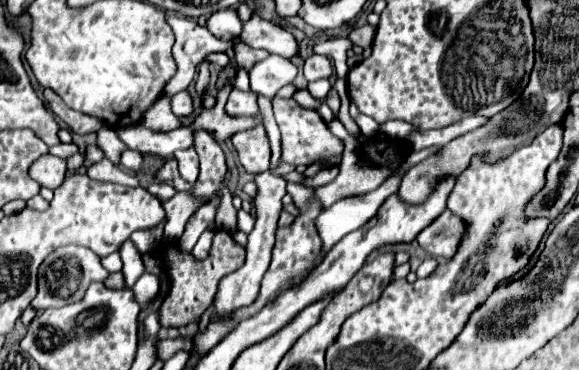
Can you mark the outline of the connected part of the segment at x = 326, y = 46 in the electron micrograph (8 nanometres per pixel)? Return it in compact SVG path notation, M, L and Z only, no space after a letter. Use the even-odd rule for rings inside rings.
M337 37L317 42L313 47L313 51L315 54L325 55L335 60L335 70L338 77L346 78L349 72L346 63L347 51L350 47L353 47L353 43L350 39Z

